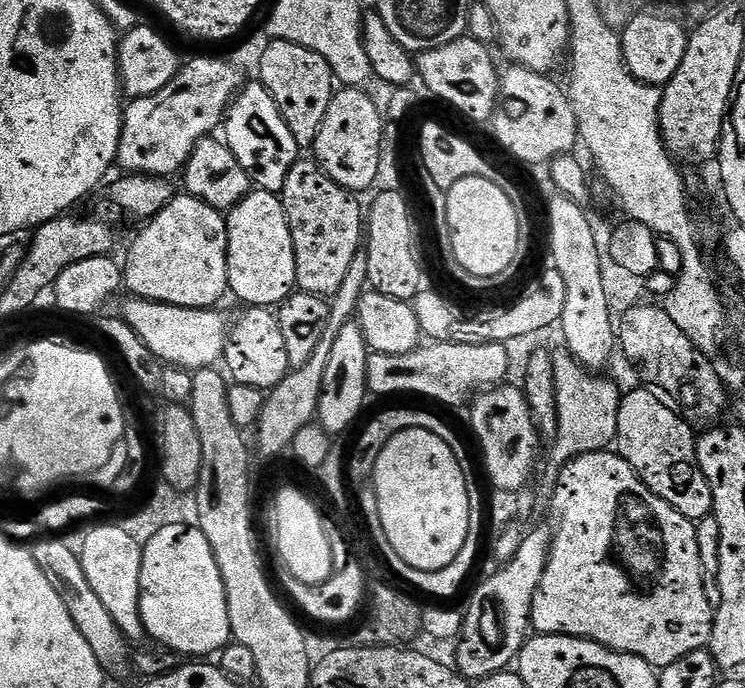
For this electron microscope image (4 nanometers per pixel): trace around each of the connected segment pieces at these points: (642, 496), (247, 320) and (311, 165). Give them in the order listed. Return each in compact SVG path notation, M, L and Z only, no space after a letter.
M601 450L582 454L560 469L560 478L556 490L552 493L551 507L560 508L560 529L554 532L552 553L548 556L548 565L542 574L542 582L532 599L531 627L541 636L577 636L579 640L593 640L603 644L614 652L625 652L631 656L642 658L657 670L668 668L678 658L691 652L701 651L711 641L714 606L706 598L706 590L702 582L702 562L698 550L696 524L688 520L674 506L670 506L662 498L658 498L640 480L640 473L634 471L630 462L612 450Z
M248 306L243 309L245 312L236 320L236 325L231 325L226 336L224 346L223 363L228 363L228 368L232 371L231 379L237 385L257 388L261 390L271 390L279 386L290 373L290 354L286 352L286 337L282 334L280 317L271 307L268 306Z
M297 159L295 166L286 174L282 199L288 215L288 225L292 231L294 254L296 255L296 282L305 293L321 298L335 297L352 261L362 248L362 237L366 232L366 216L360 212L360 204L347 188L338 186L329 178L315 159Z

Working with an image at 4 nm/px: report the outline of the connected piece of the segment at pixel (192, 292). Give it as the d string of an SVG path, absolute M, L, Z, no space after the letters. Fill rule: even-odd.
M187 194L173 195L171 202L160 211L151 220L143 225L144 228L136 236L136 241L132 244L132 249L128 252L128 261L122 264L122 284L125 289L129 288L129 293L135 294L140 298L149 300L158 300L161 304L173 304L174 306L182 306L183 308L211 308L217 307L216 303L223 298L224 292L229 291L228 287L228 221L225 213L219 208L210 207L206 201L198 199L196 196Z

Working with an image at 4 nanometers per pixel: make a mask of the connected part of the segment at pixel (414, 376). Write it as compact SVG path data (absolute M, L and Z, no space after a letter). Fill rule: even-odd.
M429 343L406 354L382 354L372 352L370 356L370 388L380 396L396 396L399 392L413 392L416 396L425 396L428 400L437 400L440 404L460 404L467 401L477 390L487 390L505 383L508 376L507 343Z

